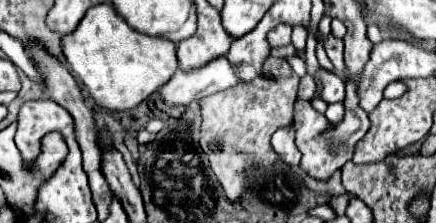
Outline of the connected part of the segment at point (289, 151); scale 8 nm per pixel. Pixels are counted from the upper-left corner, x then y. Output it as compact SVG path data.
M288 125L288 127L282 127L278 129L274 135L272 135L272 147L274 151L278 153L278 157L290 165L290 167L296 167L300 163L300 157L302 153L296 149L296 143L294 143L294 127Z

